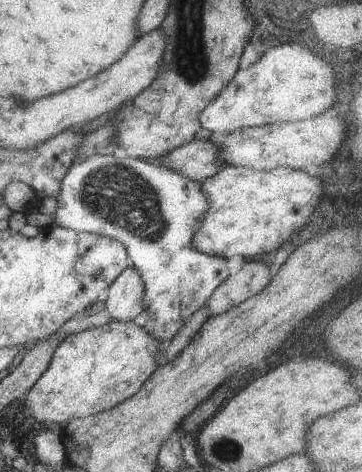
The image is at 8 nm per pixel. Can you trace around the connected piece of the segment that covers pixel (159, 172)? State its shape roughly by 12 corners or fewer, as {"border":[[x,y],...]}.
{"border":[[92,154],[56,207],[24,211],[119,241],[144,287],[139,324],[172,340],[229,277],[192,249],[200,184]]}

